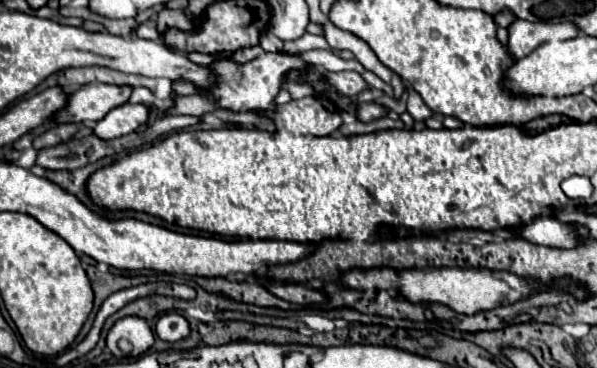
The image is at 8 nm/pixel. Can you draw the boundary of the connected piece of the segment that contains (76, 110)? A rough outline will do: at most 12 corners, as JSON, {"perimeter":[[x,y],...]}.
{"perimeter":[[89,83],[69,95],[57,123],[95,123],[133,87]]}

